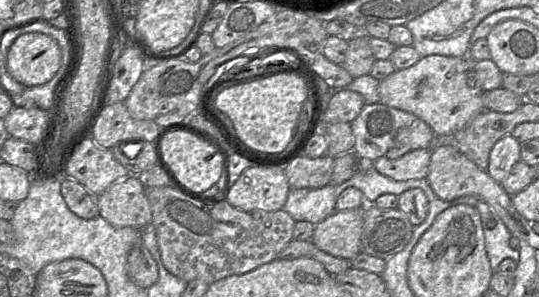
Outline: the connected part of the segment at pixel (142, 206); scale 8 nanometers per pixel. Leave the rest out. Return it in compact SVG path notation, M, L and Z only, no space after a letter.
M129 175L112 183L98 196L99 216L114 227L131 227L142 229L152 222L152 215L145 187L137 176Z

